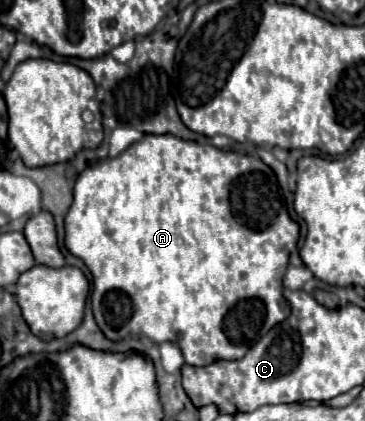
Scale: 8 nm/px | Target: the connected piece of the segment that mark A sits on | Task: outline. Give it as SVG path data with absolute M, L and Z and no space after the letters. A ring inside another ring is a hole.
M143 135L137 143L129 145L117 157L107 157L89 165L75 183L73 203L65 217L65 247L89 267L93 275L91 307L101 331L113 339L121 341L131 335L145 335L155 343L173 341L181 347L185 363L189 365L209 365L217 359L241 359L271 327L289 317L289 303L283 299L283 275L289 263L291 251L297 247L299 225L291 219L285 199L281 195L275 173L261 159L251 155L241 155L235 151L221 151L215 145L199 145L195 141L177 139L175 135ZM245 173L245 201L241 195L239 179Z

